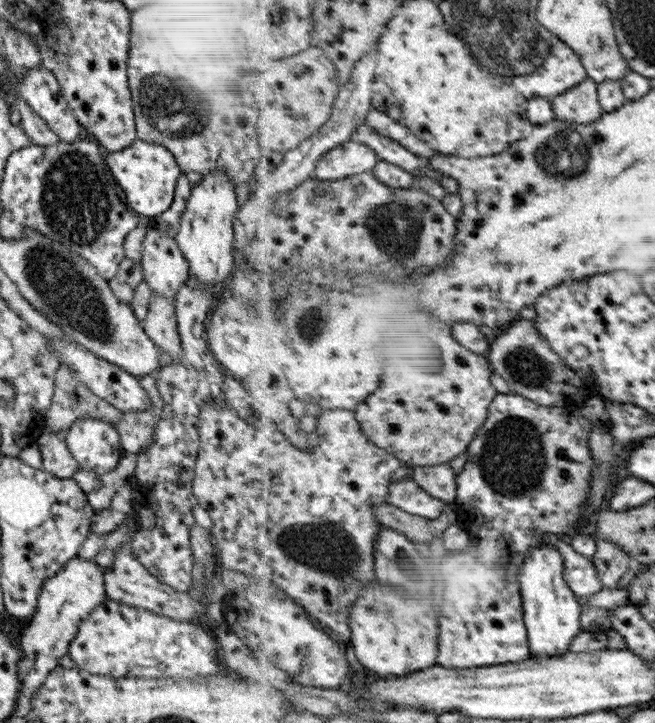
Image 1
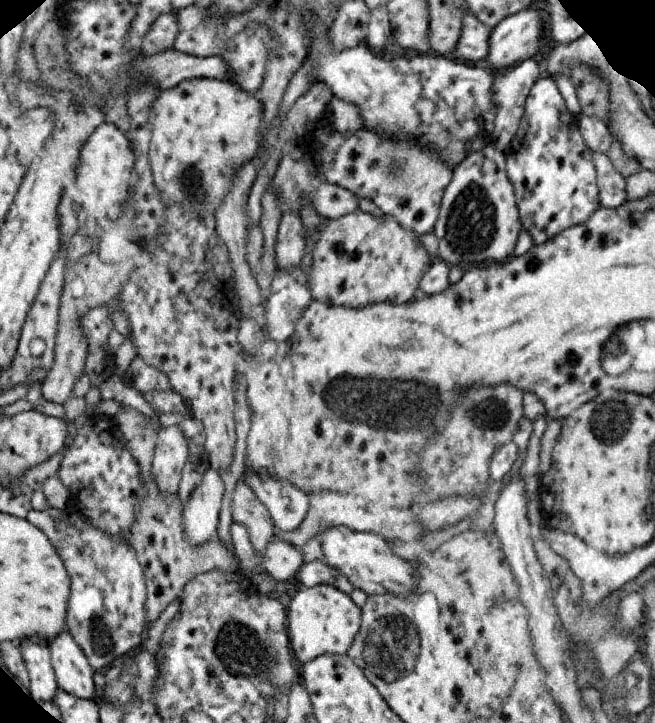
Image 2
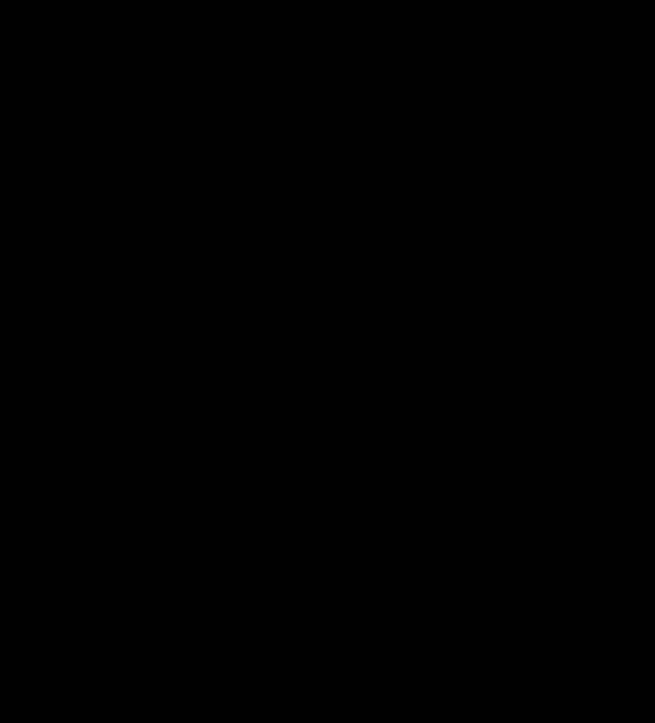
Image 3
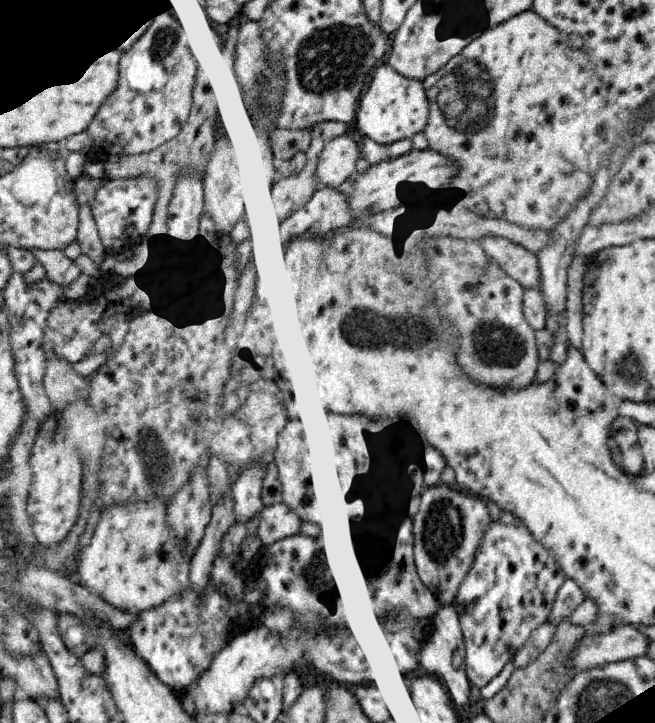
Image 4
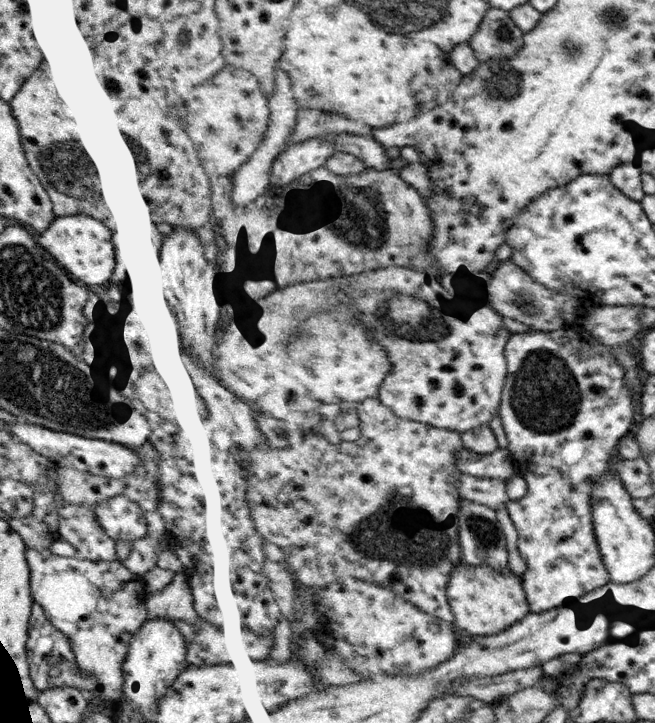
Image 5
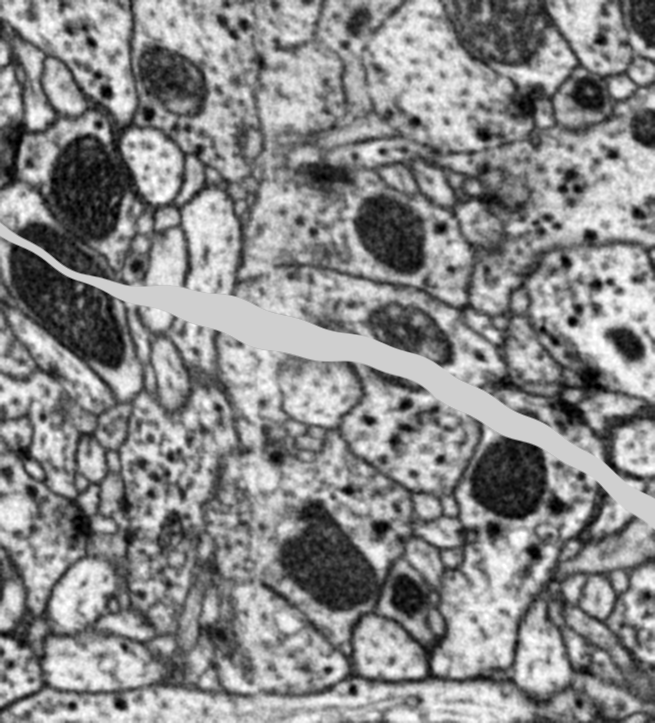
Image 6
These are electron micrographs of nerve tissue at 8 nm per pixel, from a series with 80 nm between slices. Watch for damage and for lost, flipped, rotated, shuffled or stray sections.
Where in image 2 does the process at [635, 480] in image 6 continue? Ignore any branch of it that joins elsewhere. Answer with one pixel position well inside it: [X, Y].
[474, 43]

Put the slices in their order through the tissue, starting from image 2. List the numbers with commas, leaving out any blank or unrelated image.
2, 4, 1, 5, 6

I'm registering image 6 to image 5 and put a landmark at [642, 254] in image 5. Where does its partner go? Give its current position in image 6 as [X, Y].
[654, 346]

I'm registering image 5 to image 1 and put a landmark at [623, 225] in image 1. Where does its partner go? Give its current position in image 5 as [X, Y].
[575, 135]

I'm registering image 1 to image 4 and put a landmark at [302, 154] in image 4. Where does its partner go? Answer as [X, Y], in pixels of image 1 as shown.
[136, 282]

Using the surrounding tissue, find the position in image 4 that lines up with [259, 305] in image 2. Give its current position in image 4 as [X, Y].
[238, 403]

